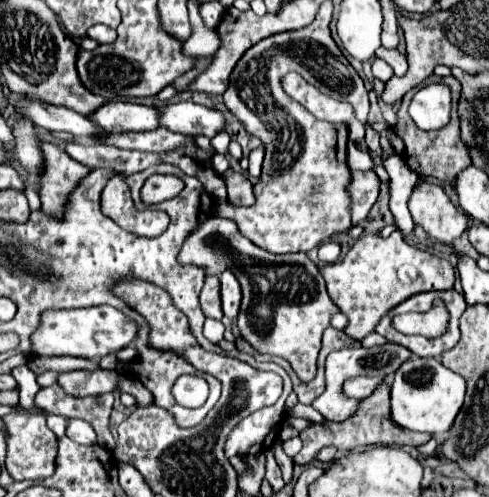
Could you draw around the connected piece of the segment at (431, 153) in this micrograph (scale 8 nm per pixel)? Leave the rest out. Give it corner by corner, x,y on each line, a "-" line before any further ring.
452,75
444,78
430,76
426,82
428,82
428,84
443,82
450,87
453,100
450,122
448,122
444,128
434,130
434,132
424,132
424,130
420,130
420,128
414,124
414,120
408,116
408,106
410,106
412,96
420,90
420,86
418,86
418,88
412,88
412,90
402,98
402,104
400,104
398,112
396,112
398,122
396,122
396,126
394,126
394,132
396,132
398,138
402,138
402,142
404,142
404,152
406,152
406,154
404,154
404,160
406,160
406,164
408,164
414,172
418,172
418,174
422,174
422,176
438,178
438,180
442,180
442,182
452,182
462,168
466,168
466,166
472,164
472,162
470,162
470,156
468,156
468,150
466,150
464,144
460,142
460,120
458,120
457,107
462,87
460,82

